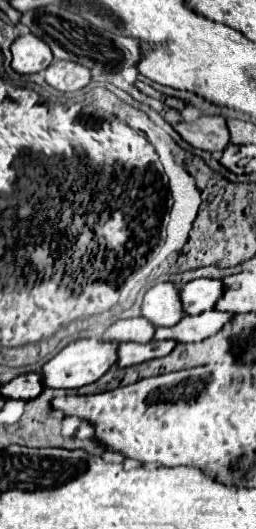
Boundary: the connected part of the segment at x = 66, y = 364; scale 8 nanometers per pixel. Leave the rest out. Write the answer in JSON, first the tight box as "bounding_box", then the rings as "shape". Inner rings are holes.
{"bounding_box":[42,338,118,388],"shape":[[[82,338],[64,346],[52,360],[48,360],[42,368],[44,386],[48,388],[80,388],[96,382],[102,374],[106,374],[118,360],[118,344],[106,344],[100,338]]]}

